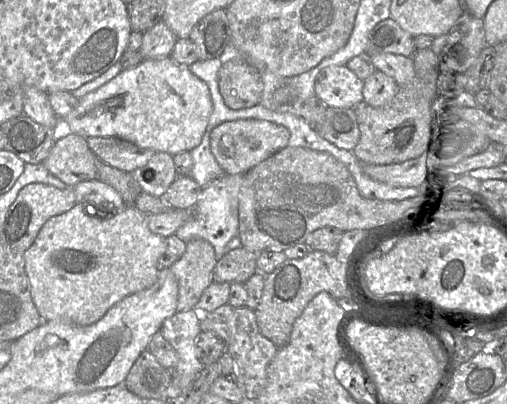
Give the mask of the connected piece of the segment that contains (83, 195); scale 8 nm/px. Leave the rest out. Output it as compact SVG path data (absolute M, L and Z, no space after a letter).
M98 179L83 181L71 187L78 203L103 204L115 211L123 211L127 205L120 193Z

